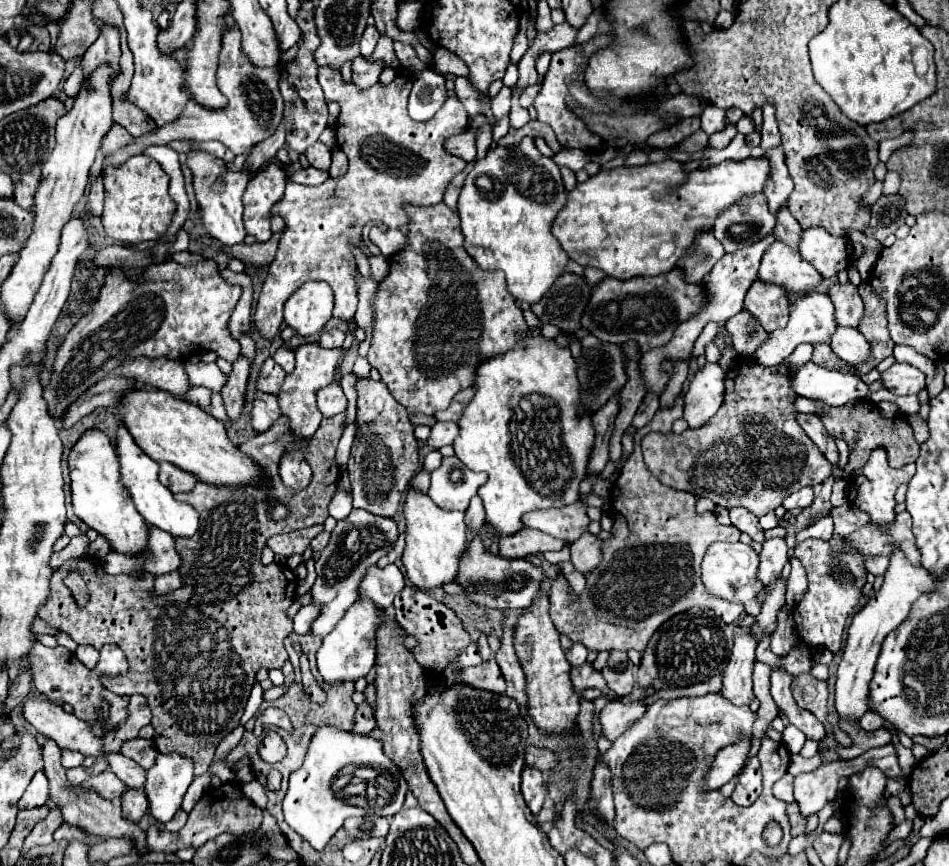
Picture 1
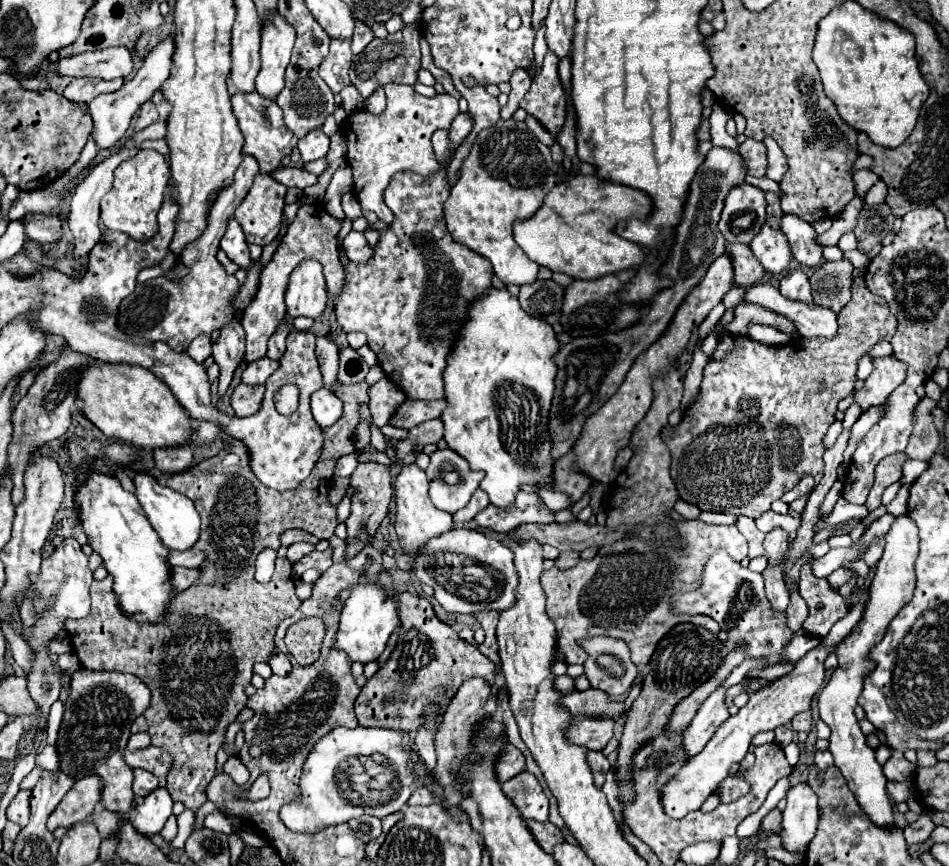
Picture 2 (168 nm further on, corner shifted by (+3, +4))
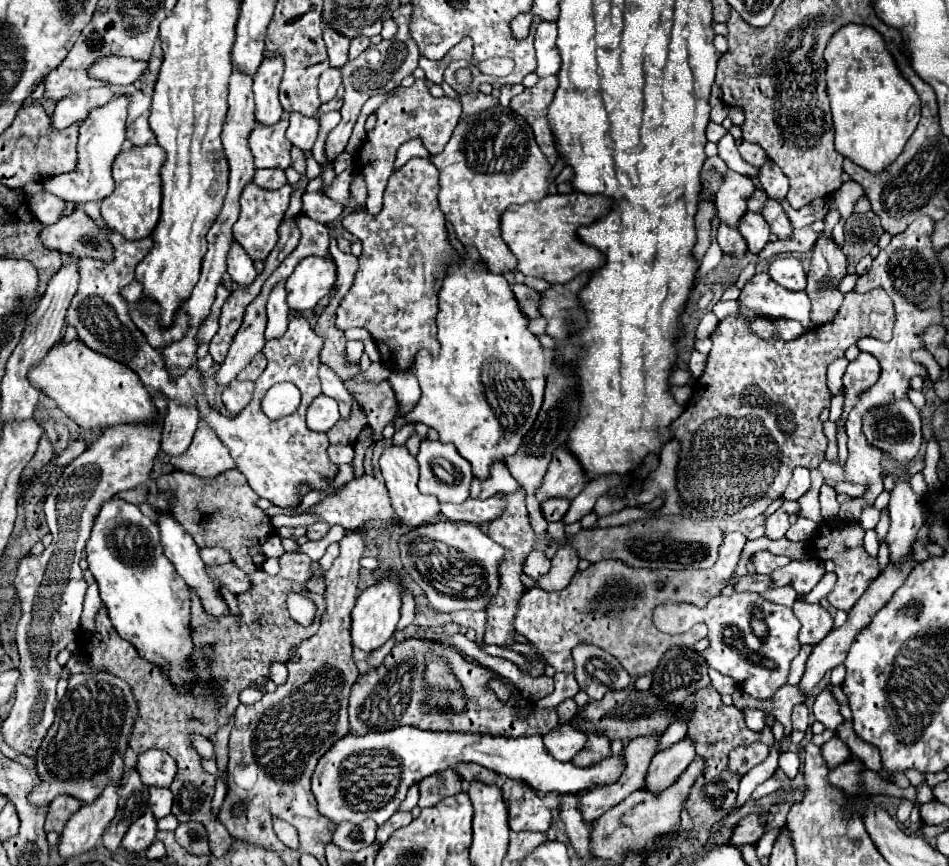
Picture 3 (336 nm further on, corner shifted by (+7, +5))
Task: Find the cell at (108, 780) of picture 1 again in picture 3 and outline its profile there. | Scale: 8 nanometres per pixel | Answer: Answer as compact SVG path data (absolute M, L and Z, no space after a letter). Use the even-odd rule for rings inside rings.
M56 796L48 806L44 830L60 834L64 824L68 822L68 818L76 812L76 808L80 808L80 802L76 798L72 798L72 796Z

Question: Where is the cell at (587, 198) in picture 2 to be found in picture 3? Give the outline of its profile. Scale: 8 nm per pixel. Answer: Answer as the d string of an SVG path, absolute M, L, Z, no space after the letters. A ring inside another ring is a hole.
M578 192L546 196L540 202L528 202L522 206L508 206L500 218L502 238L518 258L516 270L524 276L536 276L548 284L566 284L580 272L598 270L604 264L604 256L578 240L576 230L592 224L610 212L610 200L604 196L586 196Z

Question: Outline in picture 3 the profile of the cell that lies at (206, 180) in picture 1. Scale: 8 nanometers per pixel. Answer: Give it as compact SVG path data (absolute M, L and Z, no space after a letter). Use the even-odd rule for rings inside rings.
M232 244L228 252L228 274L230 280L242 288L248 288L252 280L256 280L256 270L250 256L240 248L240 244Z

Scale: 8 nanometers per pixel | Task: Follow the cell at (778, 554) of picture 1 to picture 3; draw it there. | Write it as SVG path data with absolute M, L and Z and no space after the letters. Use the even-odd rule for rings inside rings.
M778 508L778 510L776 510L774 514L770 514L768 520L766 520L766 538L778 540L778 538L782 538L782 536L786 534L788 528L790 528L788 514L786 514L782 508Z

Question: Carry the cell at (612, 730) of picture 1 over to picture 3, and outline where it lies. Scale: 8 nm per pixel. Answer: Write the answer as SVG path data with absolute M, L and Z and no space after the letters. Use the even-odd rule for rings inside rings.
M560 724L552 732L544 736L544 748L562 762L570 762L576 752L580 752L586 744L586 734L568 726Z

